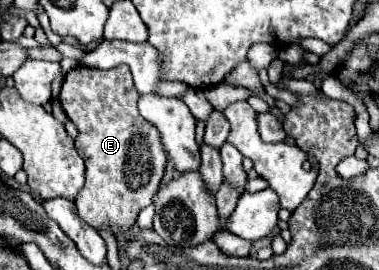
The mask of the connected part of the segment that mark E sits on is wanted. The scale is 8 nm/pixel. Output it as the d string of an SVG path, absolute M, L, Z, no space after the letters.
M118 65L108 71L74 67L64 75L64 83L60 89L60 103L66 115L78 127L76 149L86 163L86 183L80 189L78 197L74 199L76 211L96 231L106 227L114 237L128 231L136 223L138 213L152 203L152 197L158 191L158 185L164 175L164 165L166 165L166 155L160 145L160 133L138 113L136 109L138 97L140 95L134 89L130 69L126 69L126 65Z

